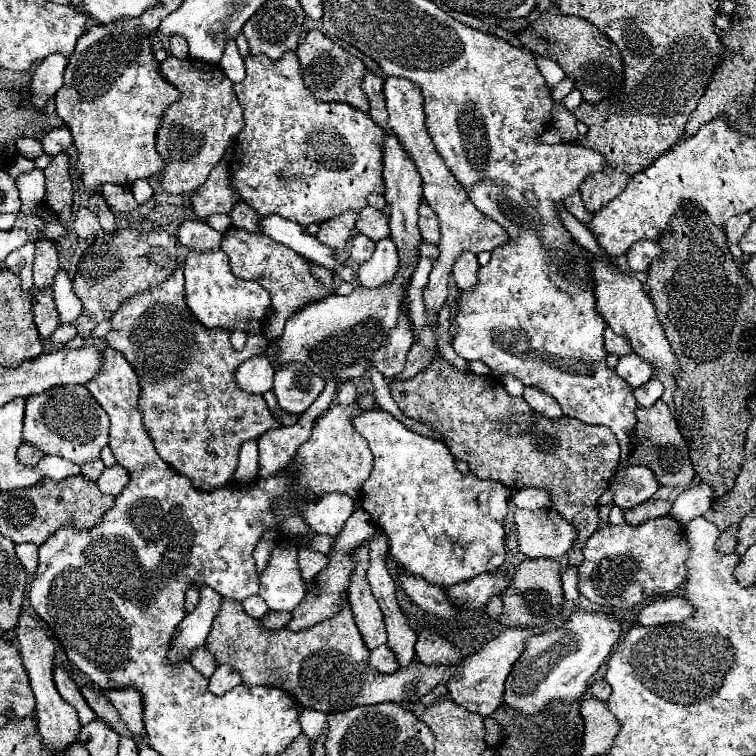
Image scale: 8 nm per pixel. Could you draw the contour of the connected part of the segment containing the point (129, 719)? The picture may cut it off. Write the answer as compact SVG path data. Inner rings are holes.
M120 688L120 690L106 690L104 696L114 704L120 718L126 722L126 726L138 736L144 738L144 720L142 720L142 696L136 688Z

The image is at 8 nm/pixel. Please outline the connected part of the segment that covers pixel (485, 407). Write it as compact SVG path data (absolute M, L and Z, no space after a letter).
M434 360L428 368L424 368L410 380L390 382L390 394L408 418L422 422L442 434L444 444L450 448L450 454L456 460L464 460L470 466L470 472L478 478L502 482L512 490L526 486L548 488L552 494L551 508L578 528L580 538L568 554L568 564L574 568L582 564L582 546L586 544L590 534L598 530L598 498L608 488L610 478L620 462L618 440L606 426L588 426L568 416L550 420L534 412L524 398L512 398L498 378L454 370L446 360Z

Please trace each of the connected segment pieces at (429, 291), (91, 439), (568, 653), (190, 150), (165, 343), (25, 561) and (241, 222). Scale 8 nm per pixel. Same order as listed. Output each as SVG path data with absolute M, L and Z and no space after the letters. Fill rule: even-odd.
M388 76L386 82L384 82L384 96L386 96L388 114L390 114L388 126L398 136L400 144L406 146L410 158L416 162L416 168L422 176L424 200L436 212L436 216L440 220L440 230L442 230L442 240L438 244L440 256L438 256L438 262L434 264L434 268L430 272L430 282L424 288L424 300L426 300L426 308L430 310L430 320L436 320L440 306L448 298L448 280L450 280L450 270L454 266L454 260L462 252L468 252L468 250L472 254L492 252L494 248L506 244L506 232L498 222L490 220L490 216L478 212L474 208L474 204L470 204L466 190L462 188L462 184L458 184L458 180L454 178L450 168L444 164L444 160L436 152L434 142L432 142L432 138L426 130L426 114L422 110L424 100L422 100L420 86L416 86L414 82L410 82L406 78Z
M70 386L70 388L50 388L50 392L42 392L38 396L30 396L26 400L26 418L24 418L24 442L34 444L44 454L62 456L72 460L74 464L84 464L90 460L100 458L100 450L108 444L108 416L102 406L92 398L92 394L84 386Z
M576 608L562 628L538 634L526 644L526 652L516 660L506 678L502 704L522 714L540 714L550 702L580 700L588 688L588 678L610 656L620 634L622 624L616 616L590 614Z
M168 56L160 70L164 78L170 80L170 84L174 84L182 94L182 98L166 110L162 128L158 130L156 146L166 160L166 168L162 170L160 178L168 192L186 194L194 192L208 180L210 170L222 160L226 148L236 142L236 136L244 124L242 108L234 96L230 78L218 64Z
M178 268L164 284L152 288L150 292L138 294L126 300L120 310L112 316L112 330L106 336L110 348L120 350L126 360L134 366L140 386L140 412L144 414L144 426L160 458L172 466L176 472L188 476L198 490L212 490L216 486L224 486L234 480L234 472L238 466L238 450L242 442L256 440L262 432L270 428L278 428L280 422L272 416L262 396L238 392L234 384L230 384L230 376L234 368L255 355L263 354L268 341L263 332L251 334L251 340L242 352L234 350L228 338L228 330L216 328L208 330L202 326L190 312L184 302L184 270Z
M18 544L16 554L18 554L22 566L28 572L34 572L38 568L38 546L34 546L34 544Z
M236 204L236 208L230 212L230 218L236 228L244 228L248 232L260 232L262 216L258 216L252 208L246 208L246 204Z

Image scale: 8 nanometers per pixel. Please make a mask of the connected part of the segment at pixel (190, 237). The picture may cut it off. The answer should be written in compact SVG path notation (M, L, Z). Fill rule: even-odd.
M184 220L178 228L178 242L188 250L196 250L196 252L218 250L220 240L222 240L222 234L218 234L202 220Z

